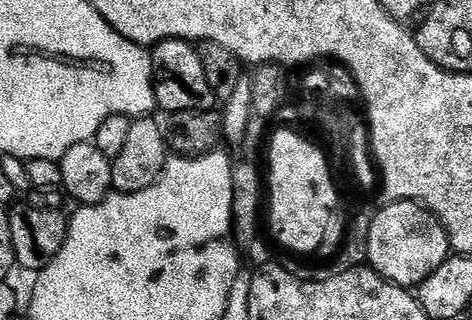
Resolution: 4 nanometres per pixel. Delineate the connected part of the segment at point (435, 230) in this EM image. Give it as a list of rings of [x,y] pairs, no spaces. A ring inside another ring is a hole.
[[[413,200],[385,204],[379,210],[380,213],[372,216],[367,263],[383,280],[399,288],[415,289],[448,259],[450,245],[446,230],[440,225],[439,218]]]

